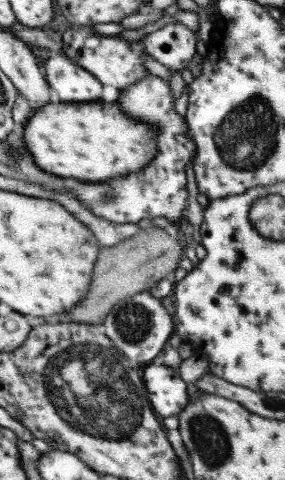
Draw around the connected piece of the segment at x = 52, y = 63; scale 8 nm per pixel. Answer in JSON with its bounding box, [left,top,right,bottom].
[44,52,103,102]

